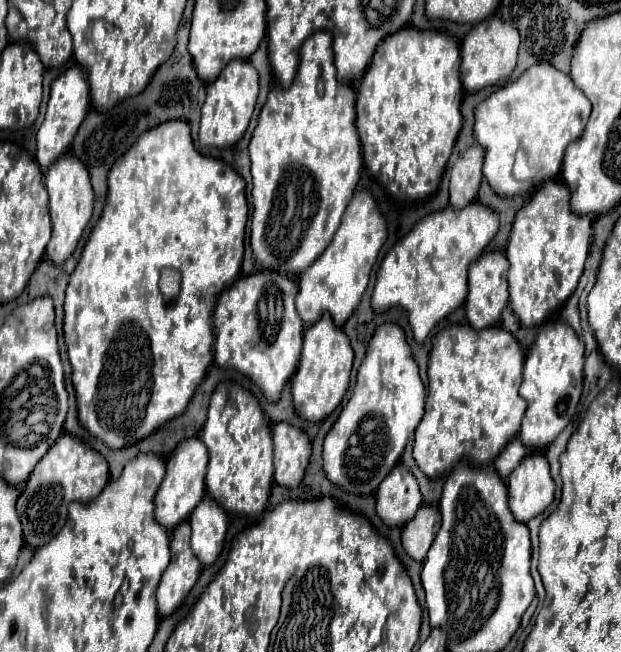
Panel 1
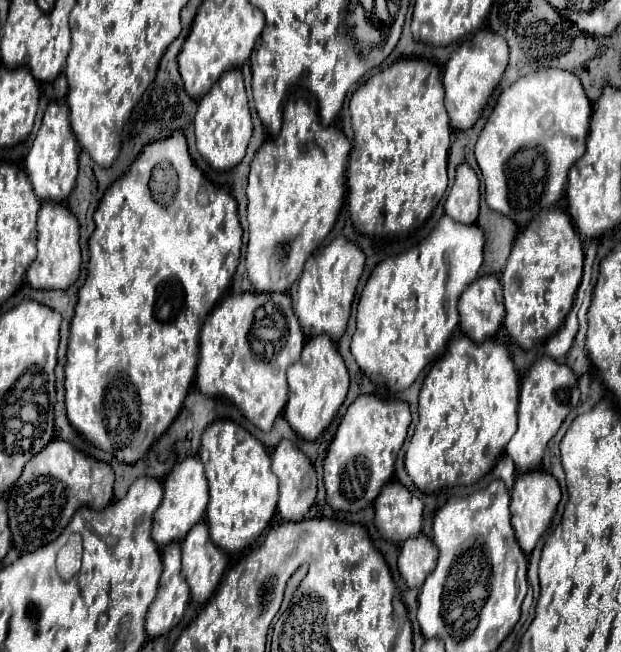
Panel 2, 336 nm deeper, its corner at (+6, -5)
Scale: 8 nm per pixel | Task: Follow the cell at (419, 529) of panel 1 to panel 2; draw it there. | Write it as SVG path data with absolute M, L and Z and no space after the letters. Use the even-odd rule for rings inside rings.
M418 535L406 539L398 555L398 569L408 587L422 587L424 579L434 571L438 559L436 545L426 537Z

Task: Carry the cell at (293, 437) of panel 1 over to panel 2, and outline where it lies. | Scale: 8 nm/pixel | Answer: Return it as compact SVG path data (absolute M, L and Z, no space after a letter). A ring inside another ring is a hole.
M288 439L272 453L272 471L280 481L278 513L286 521L300 521L316 499L316 471L310 459Z

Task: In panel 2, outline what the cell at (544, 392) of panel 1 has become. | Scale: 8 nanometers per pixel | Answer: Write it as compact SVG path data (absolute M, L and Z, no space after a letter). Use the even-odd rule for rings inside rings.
M550 357L538 359L526 373L520 387L520 407L518 407L518 431L506 447L506 455L514 461L518 471L538 471L548 441L556 435L566 415L578 405L580 391L574 371Z

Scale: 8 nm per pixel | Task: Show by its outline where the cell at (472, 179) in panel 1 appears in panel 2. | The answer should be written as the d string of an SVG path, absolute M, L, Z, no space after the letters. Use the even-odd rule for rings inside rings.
M464 163L456 169L456 181L444 203L446 213L464 225L472 225L478 219L480 201L480 181L478 175Z

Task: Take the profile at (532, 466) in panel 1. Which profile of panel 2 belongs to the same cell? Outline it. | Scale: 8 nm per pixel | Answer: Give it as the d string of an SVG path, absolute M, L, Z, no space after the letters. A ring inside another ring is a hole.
M530 471L530 473L520 473L516 477L514 489L512 489L512 503L510 503L510 511L512 511L512 527L514 527L514 537L518 541L518 545L522 547L524 553L532 553L532 549L536 547L540 535L550 527L558 503L560 503L560 485L558 481L544 473L544 471Z

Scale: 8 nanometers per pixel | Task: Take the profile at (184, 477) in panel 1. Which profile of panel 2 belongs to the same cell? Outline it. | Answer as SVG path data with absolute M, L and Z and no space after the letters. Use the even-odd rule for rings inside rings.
M188 457L182 463L178 463L164 481L164 499L154 513L152 531L150 531L152 539L160 547L174 543L174 541L180 543L184 539L184 535L200 519L204 519L206 505L208 505L208 481L206 481L206 475L204 475L204 465L200 463L198 457Z

